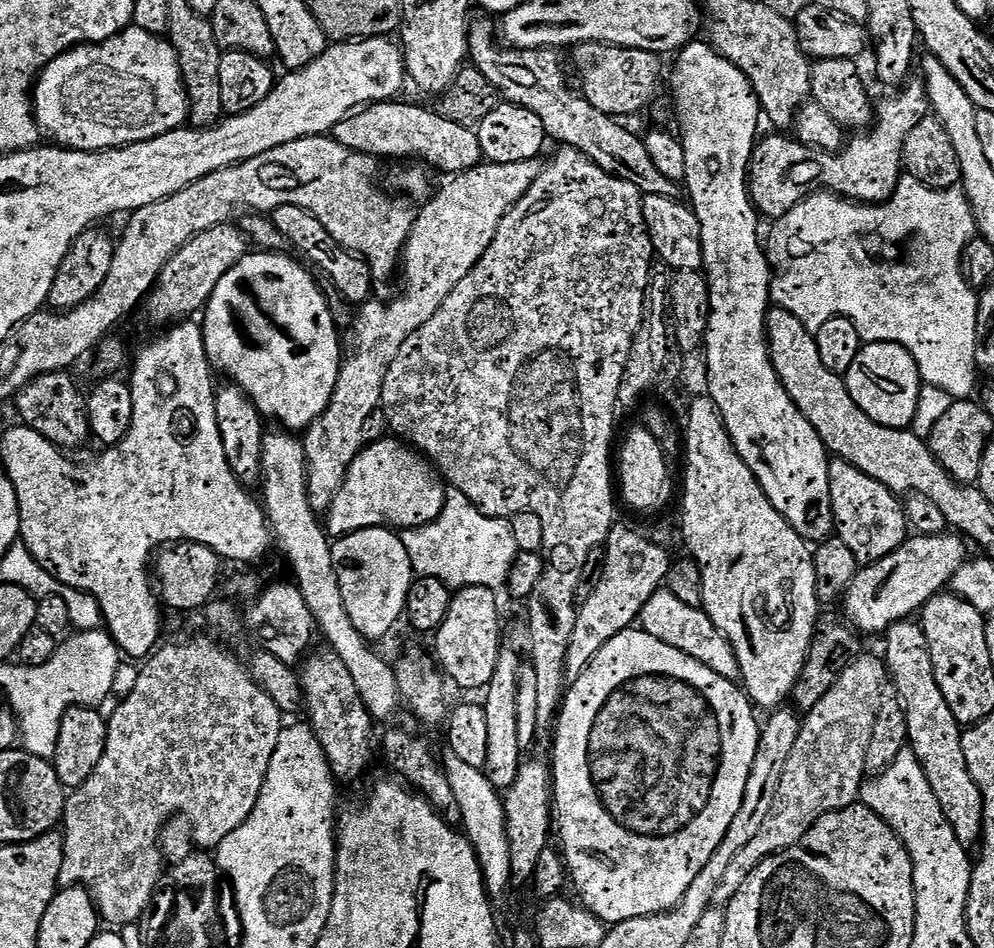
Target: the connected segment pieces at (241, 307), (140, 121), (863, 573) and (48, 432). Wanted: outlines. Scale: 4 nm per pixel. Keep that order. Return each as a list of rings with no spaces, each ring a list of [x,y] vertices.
[[[256,250],[251,254],[243,256],[224,275],[222,282],[218,282],[218,286],[214,286],[214,294],[208,299],[208,303],[202,312],[202,317],[204,316],[204,320],[202,319],[202,327],[204,330],[204,345],[206,346],[208,360],[212,363],[213,369],[219,375],[221,372],[224,378],[239,386],[254,402],[254,406],[259,410],[260,415],[264,417],[265,421],[272,422],[272,420],[277,420],[280,423],[277,425],[283,426],[288,430],[298,430],[296,428],[300,428],[299,430],[307,430],[326,410],[326,406],[334,394],[334,386],[338,382],[338,374],[340,373],[342,363],[342,355],[340,356],[341,333],[338,331],[334,318],[332,317],[332,306],[328,302],[325,289],[320,289],[316,285],[315,278],[307,272],[309,269],[299,259],[296,260],[291,260],[288,254],[277,254],[263,250]]]
[[[129,26],[117,36],[110,37],[109,40],[103,40],[100,44],[81,44],[80,47],[62,53],[58,58],[54,58],[54,62],[47,64],[34,85],[34,111],[37,124],[47,135],[49,132],[56,139],[53,141],[57,145],[70,148],[73,152],[105,152],[108,148],[125,148],[127,144],[146,142],[150,138],[158,138],[175,128],[185,127],[190,120],[190,93],[184,83],[180,59],[171,40],[164,36],[152,36],[146,30]]]
[[[956,534],[913,535],[894,554],[877,564],[861,567],[842,597],[843,615],[861,633],[887,633],[891,624],[915,617],[927,600],[941,595],[951,585],[953,574],[969,559],[968,548]]]
[[[67,371],[51,372],[40,376],[22,389],[20,395],[15,397],[14,405],[20,411],[25,425],[51,440],[61,450],[80,448],[90,440],[92,431],[88,425],[88,401],[85,393],[80,393],[76,380]]]

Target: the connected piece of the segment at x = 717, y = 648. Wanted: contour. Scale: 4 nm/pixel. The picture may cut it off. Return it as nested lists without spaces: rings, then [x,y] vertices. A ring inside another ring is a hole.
[[[661,590],[650,598],[650,602],[646,602],[640,612],[638,624],[643,631],[666,642],[666,646],[674,646],[674,650],[682,650],[682,654],[702,662],[707,668],[714,670],[714,674],[733,682],[741,679],[736,651],[733,650],[731,642],[718,630],[718,626],[714,626],[712,619],[704,613],[703,607],[688,606],[670,591]]]

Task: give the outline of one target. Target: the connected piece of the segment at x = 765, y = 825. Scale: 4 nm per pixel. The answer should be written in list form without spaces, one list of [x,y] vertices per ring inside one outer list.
[[[857,656],[827,694],[813,708],[807,709],[798,742],[794,744],[794,754],[790,754],[790,762],[782,774],[774,806],[766,822],[762,822],[762,830],[754,834],[747,846],[742,846],[726,872],[744,872],[747,876],[742,876],[740,881],[746,882],[750,870],[766,858],[794,847],[822,814],[849,808],[860,800],[860,789],[866,779],[866,752],[870,750],[880,703],[886,698],[884,680],[886,684],[890,676],[885,661],[876,656]]]

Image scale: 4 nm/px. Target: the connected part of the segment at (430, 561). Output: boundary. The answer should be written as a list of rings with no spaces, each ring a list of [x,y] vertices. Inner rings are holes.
[[[455,490],[449,491],[445,495],[442,514],[438,514],[438,518],[434,522],[421,528],[403,529],[402,539],[406,546],[406,554],[410,554],[412,571],[417,577],[438,578],[453,590],[470,586],[503,589],[507,585],[508,575],[518,555],[511,523],[498,516],[488,516],[481,508],[475,508],[470,502],[470,498],[466,498],[466,494]]]

